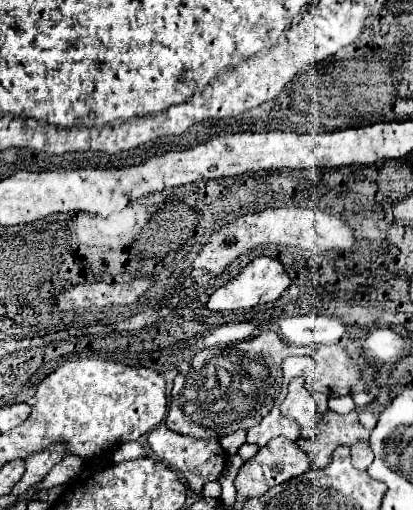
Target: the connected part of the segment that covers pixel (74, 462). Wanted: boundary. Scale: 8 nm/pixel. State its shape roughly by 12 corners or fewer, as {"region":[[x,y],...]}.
{"region":[[64,457],[34,487],[50,489],[64,485],[80,473],[82,461]]}

